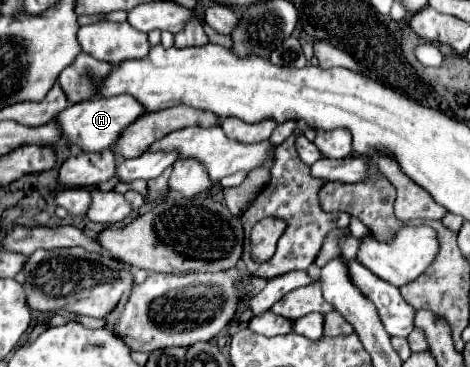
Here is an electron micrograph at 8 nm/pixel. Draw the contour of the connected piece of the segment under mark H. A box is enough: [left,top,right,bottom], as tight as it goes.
[57,94,145,152]

